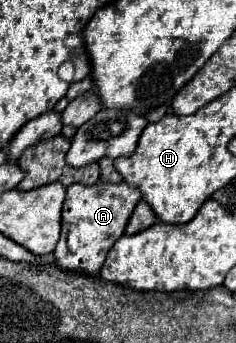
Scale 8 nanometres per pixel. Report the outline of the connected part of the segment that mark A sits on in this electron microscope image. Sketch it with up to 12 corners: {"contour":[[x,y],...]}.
{"contour":[[129,183],[71,185],[69,253],[57,263],[97,273],[141,201]]}

